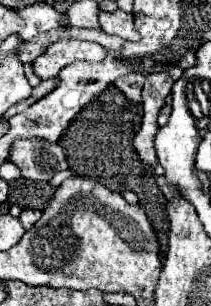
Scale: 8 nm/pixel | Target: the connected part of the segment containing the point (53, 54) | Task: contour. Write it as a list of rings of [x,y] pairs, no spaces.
[[[59,40],[49,46],[49,50],[39,56],[33,62],[33,70],[41,80],[57,78],[61,68],[77,62],[101,62],[109,54],[107,48],[95,44],[95,42],[83,42],[83,40]]]

